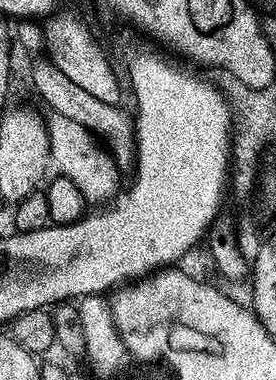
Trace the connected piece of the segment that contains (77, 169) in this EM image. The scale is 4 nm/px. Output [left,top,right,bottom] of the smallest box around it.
[47,114,119,205]

